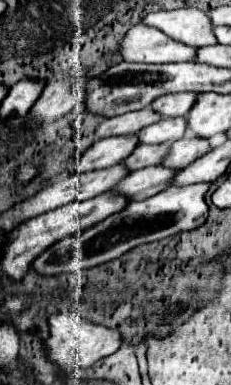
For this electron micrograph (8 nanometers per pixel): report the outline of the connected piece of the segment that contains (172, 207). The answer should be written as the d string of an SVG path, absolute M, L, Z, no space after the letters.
M211 183L169 187L167 191L155 197L149 197L145 201L133 201L121 213L115 213L113 217L107 217L105 221L101 221L101 225L93 225L93 229L87 229L85 233L77 233L73 237L61 239L57 245L51 245L45 253L41 253L33 261L33 267L41 275L81 273L95 265L107 263L137 245L165 239L181 231L197 229L199 225L207 221L207 215L209 215L209 207L205 203L205 193L209 191L209 187Z

